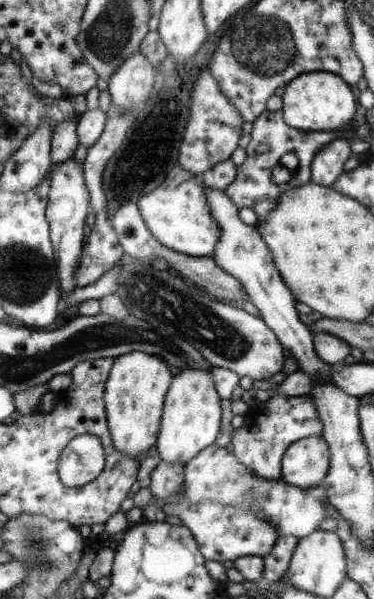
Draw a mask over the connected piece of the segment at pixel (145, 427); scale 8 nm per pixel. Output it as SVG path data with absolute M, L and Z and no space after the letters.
M133 351L116 357L112 374L108 378L104 390L104 402L107 408L108 429L111 430L112 443L117 450L129 458L137 459L140 454L147 453L159 439L160 422L163 420L165 398L171 389L173 374L164 359L156 355L149 356L145 351Z

